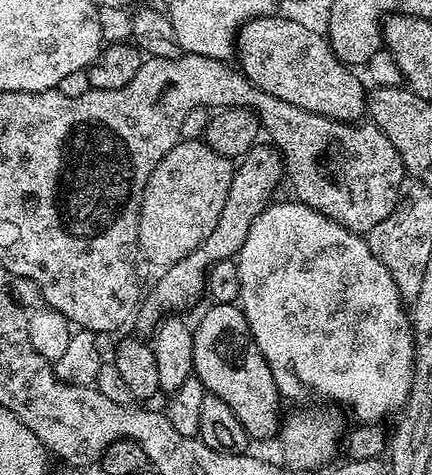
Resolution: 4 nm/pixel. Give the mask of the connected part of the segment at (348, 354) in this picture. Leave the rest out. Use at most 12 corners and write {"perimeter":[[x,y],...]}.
{"perimeter":[[269,203],[234,259],[285,400],[410,393],[412,321],[363,234]]}

